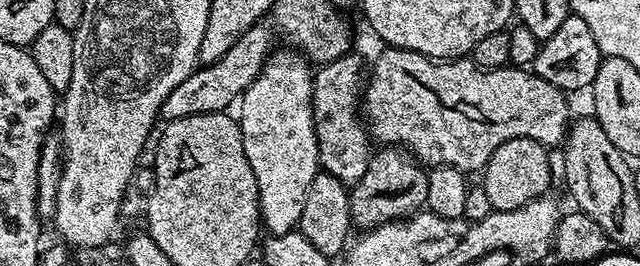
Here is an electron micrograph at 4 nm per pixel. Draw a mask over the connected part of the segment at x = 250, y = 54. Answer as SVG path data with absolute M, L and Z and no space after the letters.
M265 21L254 24L247 29L217 63L194 69L190 75L163 101L160 118L165 121L191 117L192 115L206 115L216 111L225 111L236 104L245 90L259 77L265 60L270 58L273 47L273 31Z

